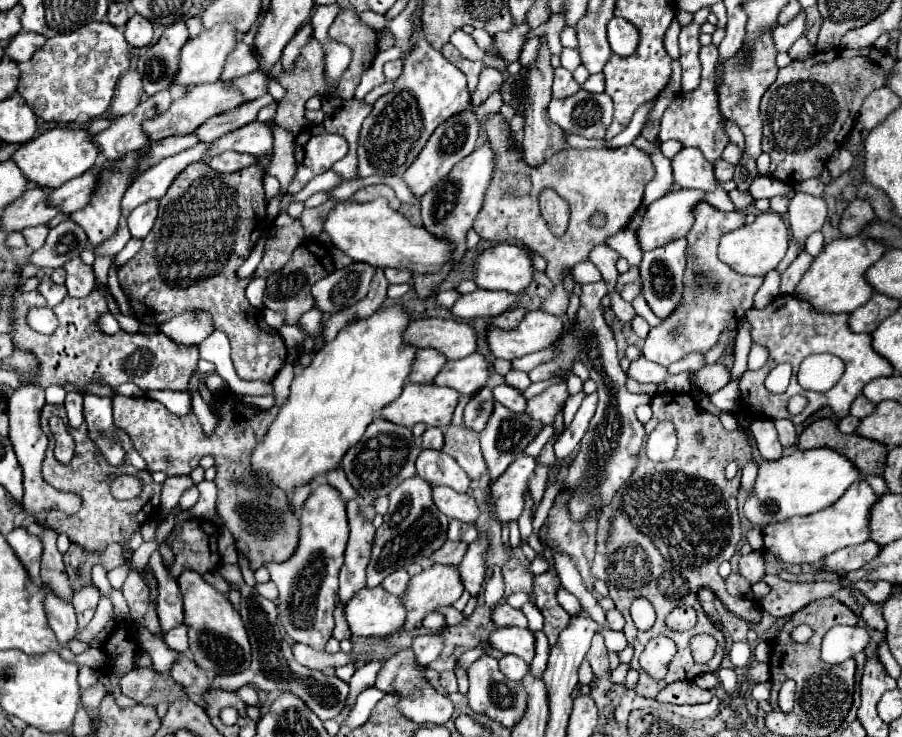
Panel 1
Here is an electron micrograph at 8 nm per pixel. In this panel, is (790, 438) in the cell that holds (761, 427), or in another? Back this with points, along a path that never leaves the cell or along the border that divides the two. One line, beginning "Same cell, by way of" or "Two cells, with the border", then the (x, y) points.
Two cells, with the border (771, 419), (771, 421), (774, 423), (774, 426), (776, 427), (780, 444), (782, 444), (783, 447)

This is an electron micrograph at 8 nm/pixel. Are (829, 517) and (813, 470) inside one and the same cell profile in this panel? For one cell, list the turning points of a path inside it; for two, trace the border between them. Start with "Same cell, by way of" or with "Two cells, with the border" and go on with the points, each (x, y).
Two cells, with the border (774, 523), (793, 518), (794, 516), (808, 516), (808, 514), (820, 512), (820, 510), (835, 504), (854, 482), (864, 478)

